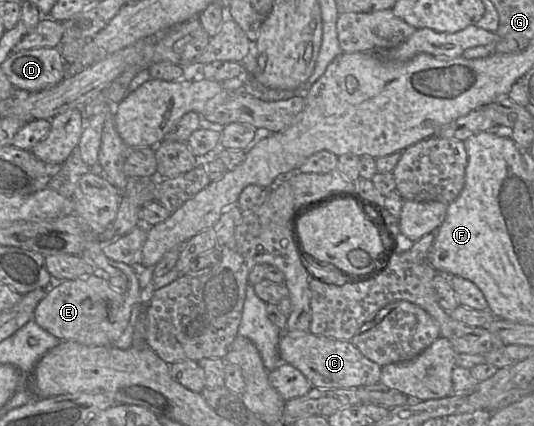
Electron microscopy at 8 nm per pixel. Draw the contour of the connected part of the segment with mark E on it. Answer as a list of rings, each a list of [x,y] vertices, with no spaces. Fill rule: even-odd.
[[[90,242],[81,256],[110,276],[123,277],[127,281],[127,291],[117,293],[108,281],[93,274],[74,280],[54,281],[37,305],[33,320],[61,341],[75,341],[86,346],[112,345],[125,331],[133,306],[144,305],[145,291],[140,288],[137,267],[109,259],[102,250],[104,244]]]

